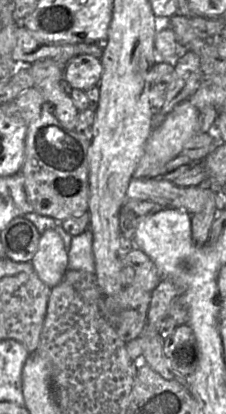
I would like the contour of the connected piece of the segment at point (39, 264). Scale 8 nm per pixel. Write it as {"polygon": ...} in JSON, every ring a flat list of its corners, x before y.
{"polygon":[[55,228,48,229,40,235,38,250,31,264,39,279,50,288,63,281,68,270,68,254]]}

